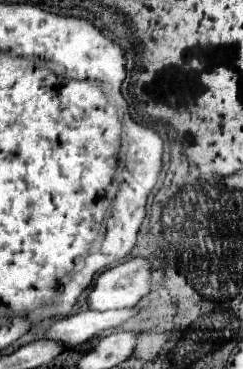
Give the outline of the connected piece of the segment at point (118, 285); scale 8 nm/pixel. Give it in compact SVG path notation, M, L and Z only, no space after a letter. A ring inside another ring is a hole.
M143 257L127 259L125 263L107 269L87 295L87 305L93 311L135 307L149 293L149 261Z

